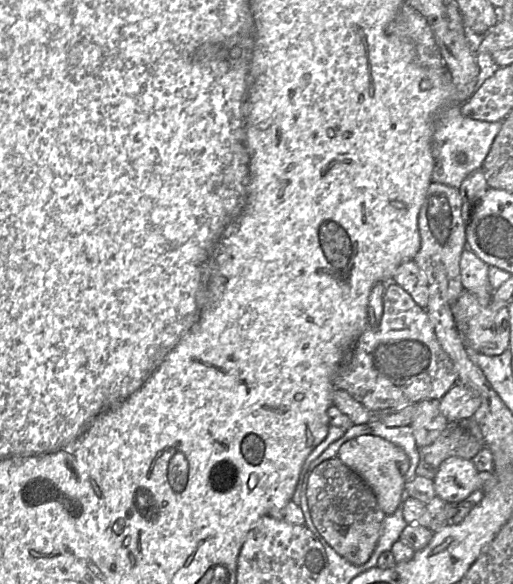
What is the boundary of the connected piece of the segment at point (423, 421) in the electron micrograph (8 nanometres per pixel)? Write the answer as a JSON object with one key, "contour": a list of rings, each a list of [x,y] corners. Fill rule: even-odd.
{"contour":[[[424,399],[417,403],[410,427],[418,449],[432,443],[447,423],[439,410],[438,399]]]}

